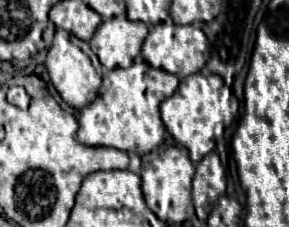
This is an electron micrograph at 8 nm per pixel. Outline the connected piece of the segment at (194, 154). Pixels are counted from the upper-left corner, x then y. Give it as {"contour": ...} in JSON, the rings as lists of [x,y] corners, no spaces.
{"contour":[[[197,72],[183,78],[177,92],[161,104],[161,118],[167,132],[189,150],[189,158],[193,162],[199,162],[205,154],[215,150],[225,129],[238,115],[239,102],[233,95],[220,76]]]}

